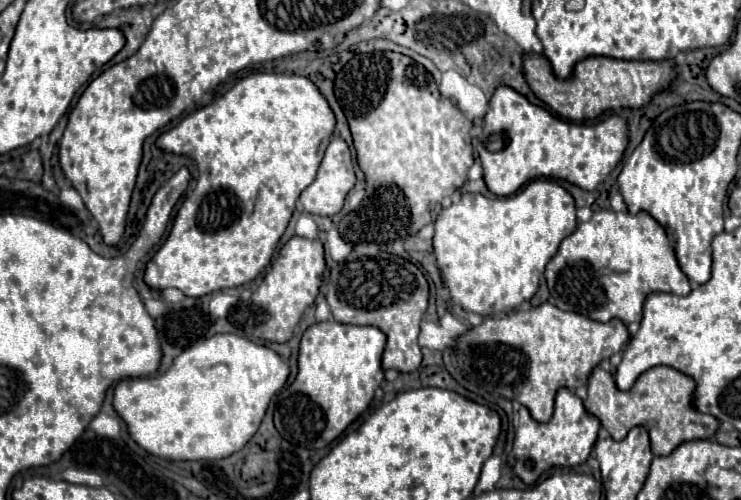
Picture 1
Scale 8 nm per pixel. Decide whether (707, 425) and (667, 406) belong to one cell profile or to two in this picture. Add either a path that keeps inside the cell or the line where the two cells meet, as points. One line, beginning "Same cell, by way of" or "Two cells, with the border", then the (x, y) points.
Same cell, by way of (689, 415)

